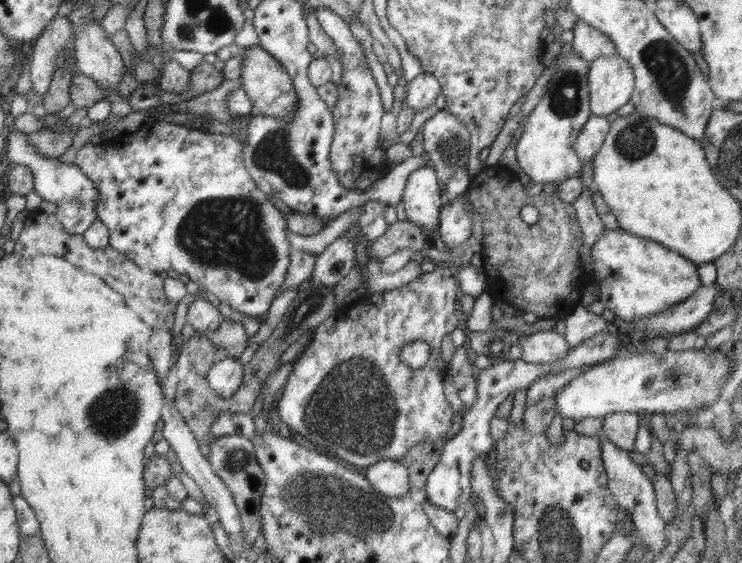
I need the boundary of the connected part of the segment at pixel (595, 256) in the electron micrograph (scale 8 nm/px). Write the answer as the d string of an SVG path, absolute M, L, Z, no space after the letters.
M605 229L591 246L590 262L594 265L590 283L599 288L599 300L616 317L635 321L655 315L695 293L702 285L698 265L658 242L622 230Z

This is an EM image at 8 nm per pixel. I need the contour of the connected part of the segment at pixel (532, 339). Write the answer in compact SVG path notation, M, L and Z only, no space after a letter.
M544 330L520 337L516 340L521 346L521 359L527 363L548 364L561 361L569 351L565 336L554 330Z

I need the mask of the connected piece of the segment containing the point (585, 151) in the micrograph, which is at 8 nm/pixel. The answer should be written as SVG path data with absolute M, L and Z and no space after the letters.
M592 115L580 129L576 137L574 150L583 162L592 159L596 151L602 146L606 133L610 128L610 121L606 117Z

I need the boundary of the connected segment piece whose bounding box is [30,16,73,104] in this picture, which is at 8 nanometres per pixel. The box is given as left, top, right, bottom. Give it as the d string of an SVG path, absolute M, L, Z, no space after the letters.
M56 16L56 18L46 26L43 33L32 42L30 81L32 83L32 91L36 92L41 98L41 104L43 103L43 97L46 96L46 92L50 90L52 77L56 72L55 60L57 59L57 56L62 53L62 50L64 50L64 46L70 44L72 32L73 30L69 20L62 16Z

